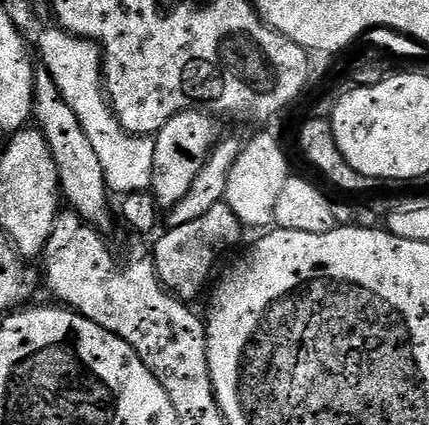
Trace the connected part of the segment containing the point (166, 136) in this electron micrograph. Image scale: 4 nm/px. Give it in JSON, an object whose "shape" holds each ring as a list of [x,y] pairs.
{"shape":[[[187,109],[168,119],[168,123],[164,123],[162,130],[153,138],[152,192],[159,210],[173,209],[180,199],[184,199],[184,195],[188,195],[192,183],[196,183],[196,175],[200,175],[204,163],[220,140],[218,125],[213,119],[209,112]]]}

